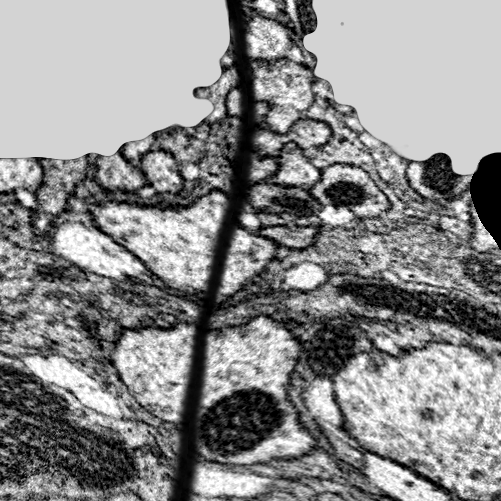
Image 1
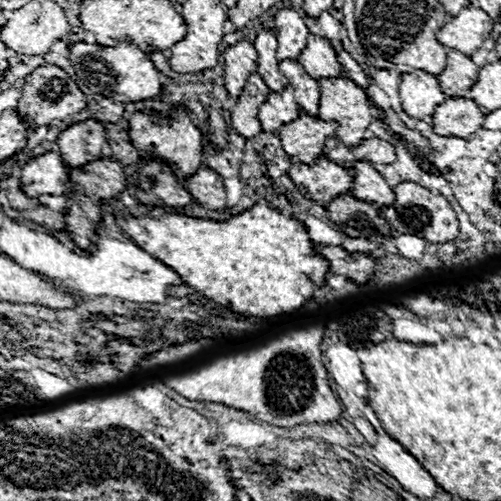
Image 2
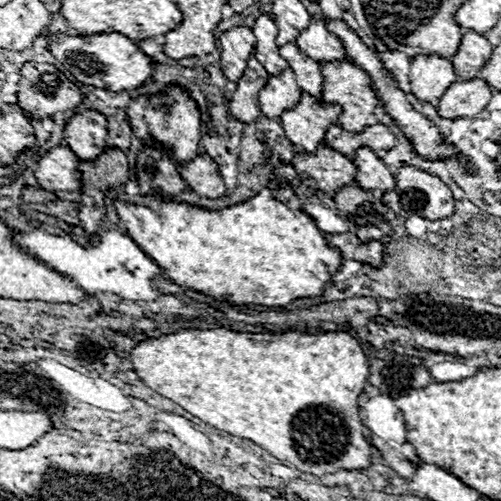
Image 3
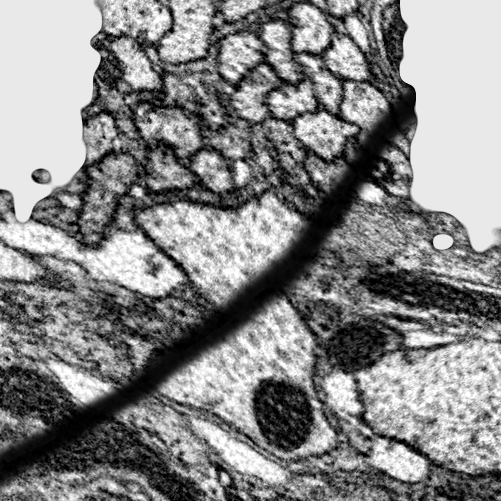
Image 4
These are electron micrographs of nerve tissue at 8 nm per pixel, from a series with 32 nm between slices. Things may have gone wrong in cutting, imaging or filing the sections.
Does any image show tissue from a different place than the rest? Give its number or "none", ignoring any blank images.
none

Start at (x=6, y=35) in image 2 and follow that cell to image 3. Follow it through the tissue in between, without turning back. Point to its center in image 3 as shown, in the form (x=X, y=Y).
(x=15, y=27)

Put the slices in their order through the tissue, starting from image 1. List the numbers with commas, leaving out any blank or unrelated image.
1, 4, 2, 3

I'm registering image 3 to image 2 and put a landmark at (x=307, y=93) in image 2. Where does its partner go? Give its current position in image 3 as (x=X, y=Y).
(x=310, y=78)

